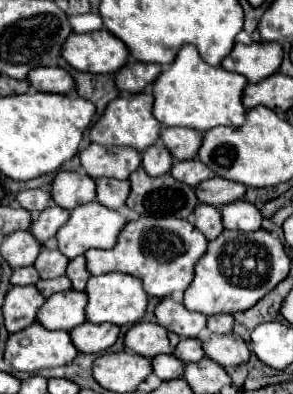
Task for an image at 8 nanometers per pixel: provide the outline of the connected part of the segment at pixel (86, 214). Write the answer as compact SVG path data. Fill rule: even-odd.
M99 202L81 204L71 210L71 218L57 232L59 250L67 258L75 258L89 248L113 248L127 222L123 214Z

